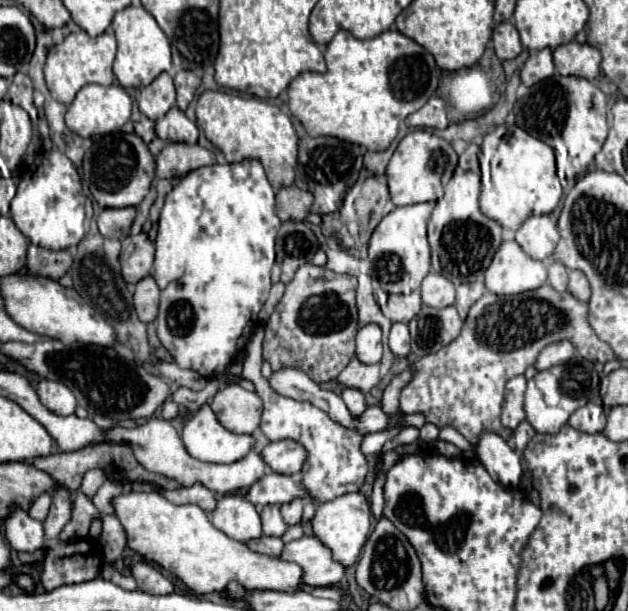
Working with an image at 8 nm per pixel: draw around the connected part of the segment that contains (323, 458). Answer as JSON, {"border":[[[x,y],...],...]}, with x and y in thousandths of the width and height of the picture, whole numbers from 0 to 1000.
{"border":[[[412,532],[393,561],[393,584],[387,591],[387,617],[406,630],[406,643],[419,656],[419,682],[416,682],[416,705],[425,712],[428,722],[447,718],[470,718],[489,735],[489,755],[482,761],[482,784],[492,784],[492,800],[502,807],[508,820],[527,820],[540,810],[572,804],[581,777],[588,771],[578,741],[572,738],[575,712],[562,702],[546,702],[533,696],[511,669],[502,669],[489,656],[467,656],[444,643],[438,643],[425,620],[416,614],[416,561],[419,561],[419,535]]]}

